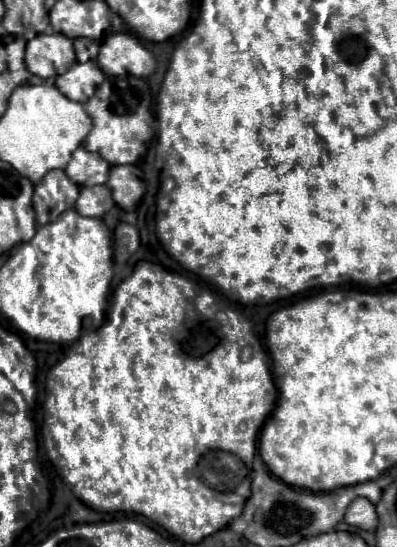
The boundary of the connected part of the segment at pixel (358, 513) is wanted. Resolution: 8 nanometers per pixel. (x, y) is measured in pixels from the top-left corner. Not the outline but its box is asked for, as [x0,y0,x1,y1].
[345,497,377,531]

